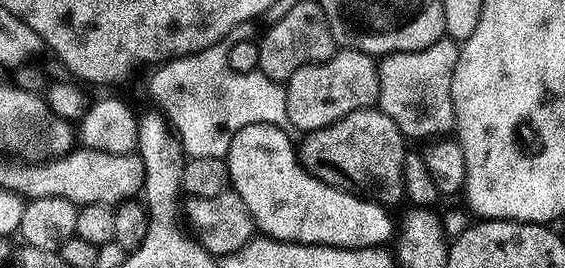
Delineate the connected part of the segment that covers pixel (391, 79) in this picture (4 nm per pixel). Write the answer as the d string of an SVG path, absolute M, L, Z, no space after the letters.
M442 38L418 52L392 52L389 56L380 57L376 107L387 114L395 126L399 126L402 136L410 141L429 142L434 138L448 137L454 131L451 78L460 53L458 41Z

